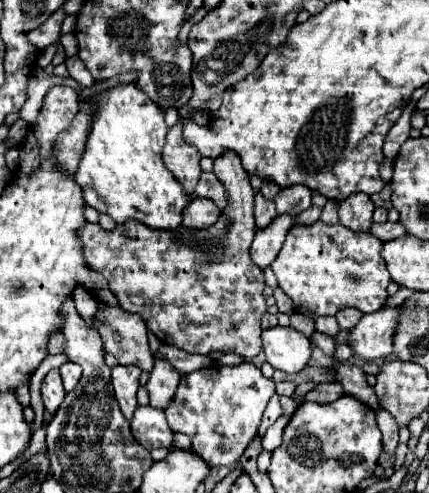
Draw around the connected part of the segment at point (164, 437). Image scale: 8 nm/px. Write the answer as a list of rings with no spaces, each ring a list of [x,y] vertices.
[[[138,407],[136,415],[132,419],[132,435],[136,441],[146,447],[148,451],[166,447],[176,449],[174,445],[174,431],[166,423],[166,415],[162,411],[156,411],[154,407]]]

